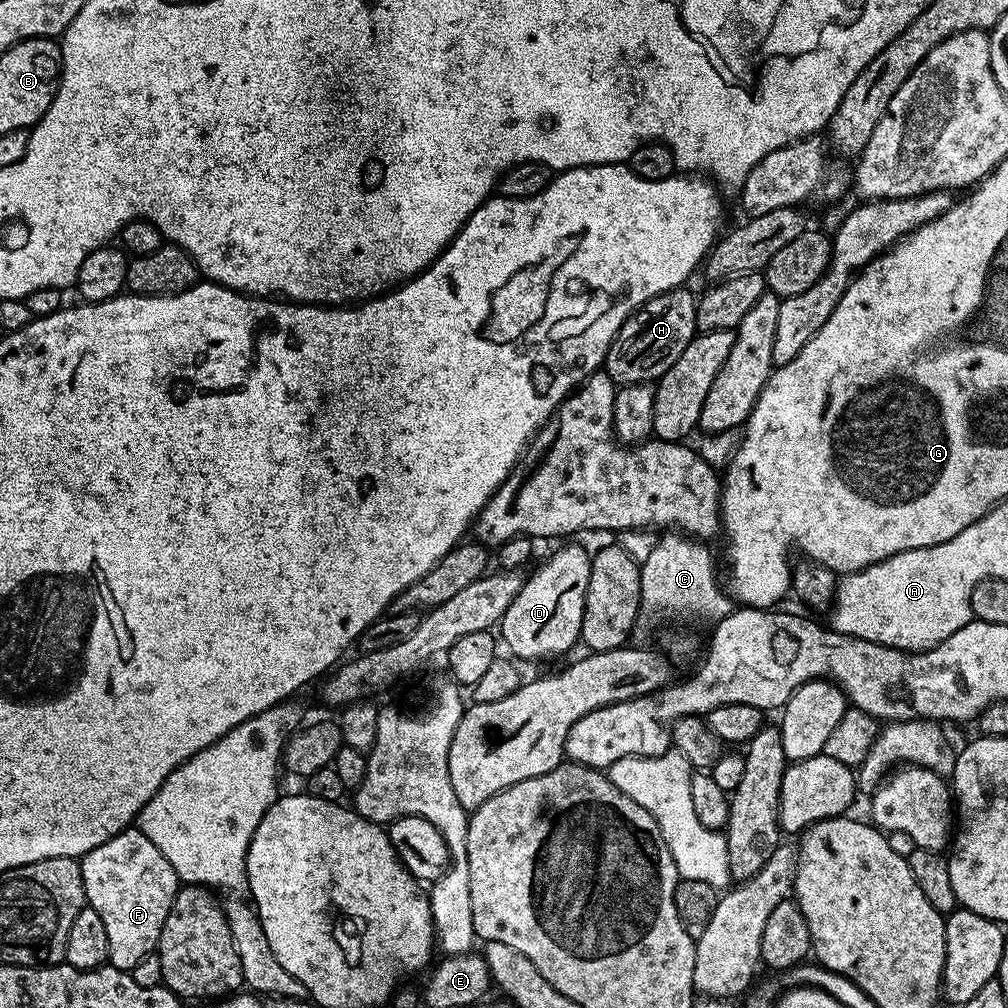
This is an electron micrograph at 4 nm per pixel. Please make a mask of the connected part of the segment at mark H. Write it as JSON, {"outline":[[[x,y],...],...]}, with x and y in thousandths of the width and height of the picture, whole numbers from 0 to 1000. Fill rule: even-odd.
{"outline":[[[676,284],[645,296],[615,324],[597,362],[598,368],[612,383],[650,379],[673,359],[673,351],[677,351],[691,332],[691,295],[686,294],[683,288]]]}

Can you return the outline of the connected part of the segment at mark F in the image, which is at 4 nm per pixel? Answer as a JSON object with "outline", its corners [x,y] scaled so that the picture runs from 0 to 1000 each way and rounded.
{"outline":[[[131,819],[106,833],[101,839],[85,846],[79,853],[79,862],[86,900],[97,903],[105,919],[105,928],[111,937],[107,956],[130,965],[131,960],[137,958],[141,950],[145,950],[145,946],[156,943],[165,907],[169,907],[169,899],[173,899],[173,891],[177,884],[173,859],[169,859],[169,855],[161,851],[161,843],[157,843],[157,839],[153,839],[153,835],[149,835],[149,831],[145,831],[145,827],[141,827],[138,820]]]}

